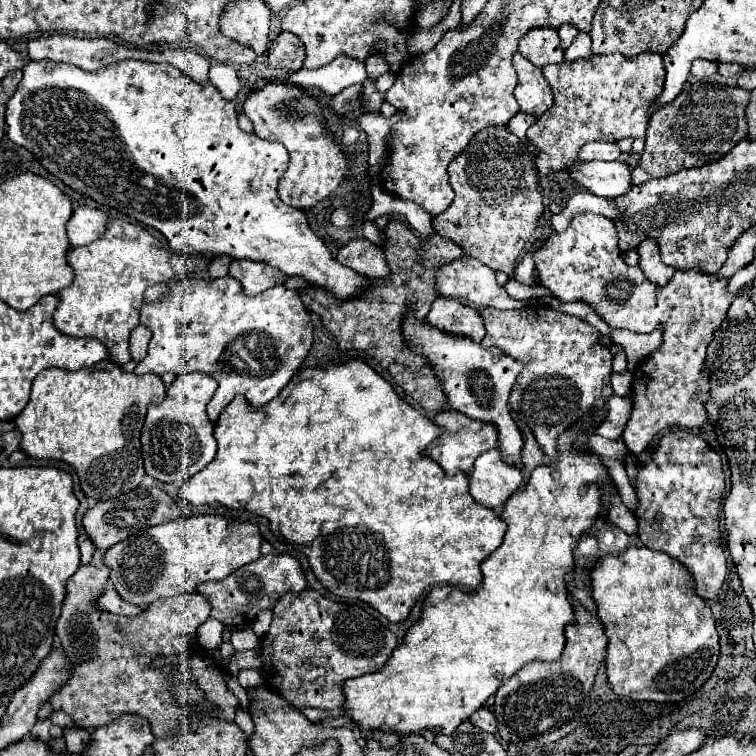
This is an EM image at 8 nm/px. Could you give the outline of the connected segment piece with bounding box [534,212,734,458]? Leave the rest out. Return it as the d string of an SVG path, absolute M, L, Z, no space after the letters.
M588 212L588 214L582 214L582 216L574 216L572 222L570 222L570 226L568 226L564 232L560 232L560 234L554 232L554 234L550 234L546 242L536 250L534 262L536 262L536 266L538 266L538 282L540 282L540 286L552 290L552 294L554 294L560 302L584 300L584 302L590 304L598 314L602 314L602 320L604 320L606 324L610 324L612 328L626 328L626 330L634 330L634 332L652 332L652 330L656 330L656 328L662 328L662 334L664 334L664 344L662 344L662 348L658 348L654 354L646 357L640 363L632 379L633 389L631 389L631 391L632 395L636 396L636 404L634 404L632 416L630 416L630 420L628 420L628 424L626 424L626 428L624 428L624 440L626 440L626 446L630 448L630 452L632 452L636 458L644 458L646 454L642 454L642 452L644 452L644 450L654 442L654 438L656 438L658 434L662 434L666 428L670 428L670 426L682 426L682 428L686 428L686 426L702 426L702 424L706 422L704 402L706 402L706 398L708 398L708 380L702 378L704 358L700 358L700 356L704 354L706 344L710 342L710 334L714 334L714 330L716 330L716 328L720 326L720 322L726 318L728 306L730 306L732 300L734 300L734 296L728 294L728 292L724 290L726 280L718 280L716 276L710 276L710 274L696 272L694 270L677 270L674 274L674 278L672 278L664 288L658 288L656 284L652 284L650 280L646 280L644 272L642 272L638 266L628 266L628 264L622 260L622 252L620 252L620 248L618 248L618 234L616 234L614 222L608 220L608 218L604 218L604 216L590 214L590 212Z

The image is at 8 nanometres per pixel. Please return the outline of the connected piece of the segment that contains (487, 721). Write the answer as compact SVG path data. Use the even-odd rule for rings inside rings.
M482 706L478 712L474 712L468 720L470 720L476 728L480 728L480 730L496 734L496 718L494 718L494 714L492 714L486 706Z

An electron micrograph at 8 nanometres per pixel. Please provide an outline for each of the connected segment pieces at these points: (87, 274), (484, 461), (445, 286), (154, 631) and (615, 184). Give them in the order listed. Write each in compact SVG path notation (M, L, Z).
M112 218L100 240L68 250L68 262L76 276L68 288L58 292L60 306L54 312L54 326L62 334L74 338L100 340L106 346L110 360L122 366L130 360L128 338L132 328L138 326L144 290L180 274L206 270L210 258L212 256L190 258L164 250L162 244L140 224Z
M492 448L490 452L478 456L468 478L474 500L488 508L498 508L522 486L524 476L522 468L504 462L502 452Z
M469 256L459 258L456 262L452 262L452 264L444 264L436 272L436 288L438 288L440 296L446 296L446 298L466 298L466 300L470 300L478 308L493 307L499 310L511 310L533 304L531 300L523 303L523 301L511 298L504 291L504 288L497 284L495 272Z
M96 548L92 560L88 564L80 564L78 572L66 584L68 594L62 606L62 616L56 624L56 636L68 658L74 662L74 672L72 678L40 708L38 720L48 720L52 712L62 710L78 726L86 726L88 730L92 730L108 724L124 712L134 712L150 720L152 732L156 736L174 734L174 728L178 728L178 720L182 720L182 716L188 716L186 704L174 704L170 676L166 668L150 668L150 664L156 656L170 658L178 654L188 656L186 666L182 668L196 676L198 686L206 692L210 702L220 708L220 716L226 720L234 720L234 710L240 702L226 688L224 674L206 668L200 654L190 654L196 644L196 628L210 614L210 604L202 598L202 594L194 592L158 600L134 618L108 616L94 608L94 600L106 586L108 576L110 568L104 562L104 552Z
M614 160L614 162L572 162L568 168L568 176L574 186L586 188L594 192L596 196L606 196L606 198L616 198L622 196L630 190L632 180L630 180L630 170L626 164Z

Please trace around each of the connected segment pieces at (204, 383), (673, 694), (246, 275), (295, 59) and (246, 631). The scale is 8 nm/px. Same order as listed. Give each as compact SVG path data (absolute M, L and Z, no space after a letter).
M202 372L180 374L168 388L162 404L150 404L142 428L142 458L146 474L160 482L188 480L216 456L214 424L206 416L206 404L216 392L216 380Z
M632 546L616 556L602 556L598 560L598 564L592 570L592 598L598 604L598 618L604 624L606 636L608 636L608 650L606 650L606 674L608 674L608 682L612 686L612 690L618 696L628 696L632 700L652 700L652 702L678 702L684 700L686 696L692 696L712 674L712 670L716 668L716 660L720 654L720 646L718 646L718 632L714 626L714 616L710 612L710 606L706 606L706 602L696 594L694 588L694 578L690 574L690 570L680 564L678 560L670 558L666 552L656 552L650 550L646 546Z
M248 258L234 260L230 264L230 274L242 282L244 292L248 296L260 294L260 292L272 288L274 284L282 284L286 278L278 268L274 268L266 262L254 262Z
M280 32L272 46L268 48L268 62L276 70L296 72L302 68L304 60L304 48L298 36L290 32Z
M242 628L242 630L232 630L232 638L230 638L234 650L250 650L258 646L258 636L252 632L252 628Z

